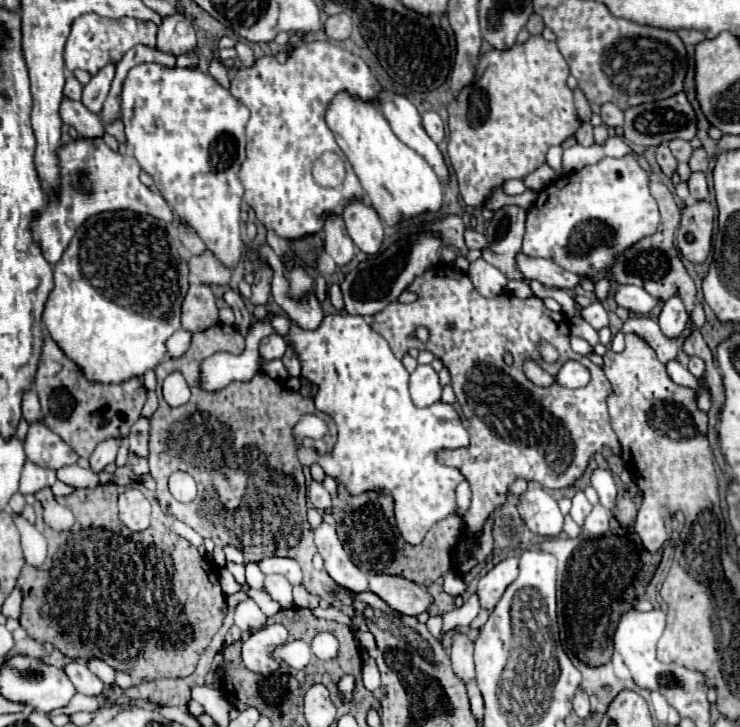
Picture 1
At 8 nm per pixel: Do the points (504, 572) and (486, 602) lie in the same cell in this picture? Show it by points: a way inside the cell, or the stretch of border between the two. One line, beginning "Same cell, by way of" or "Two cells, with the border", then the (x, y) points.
Same cell, by way of (486, 596)

